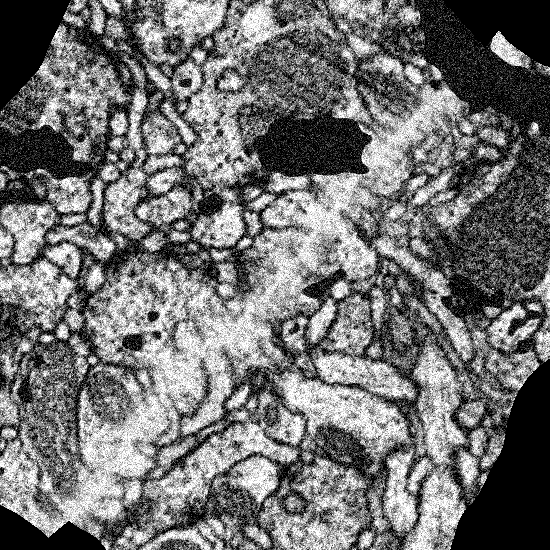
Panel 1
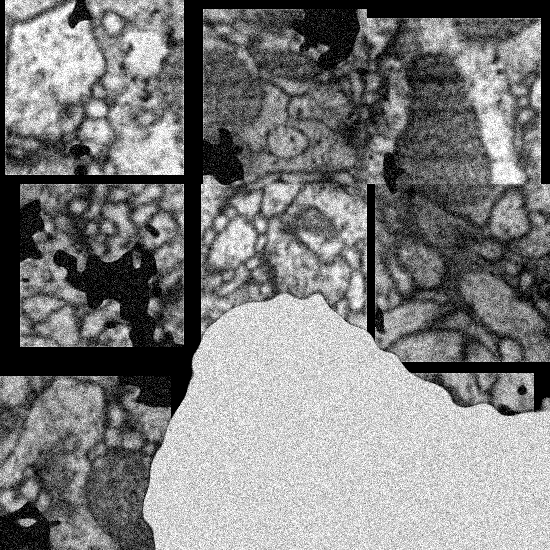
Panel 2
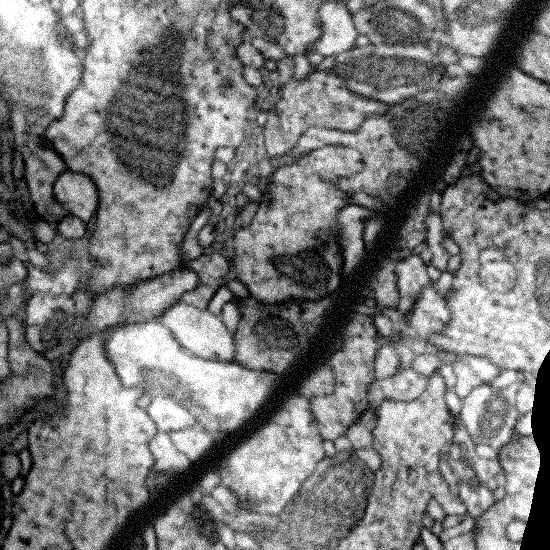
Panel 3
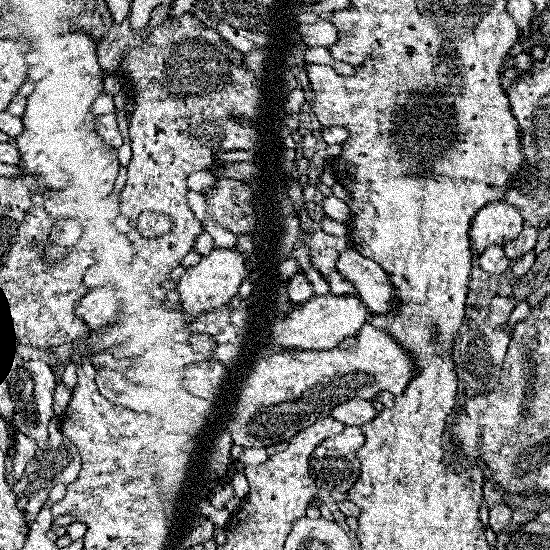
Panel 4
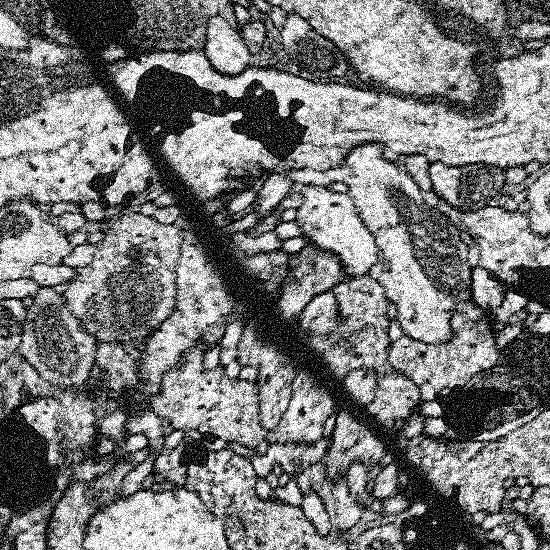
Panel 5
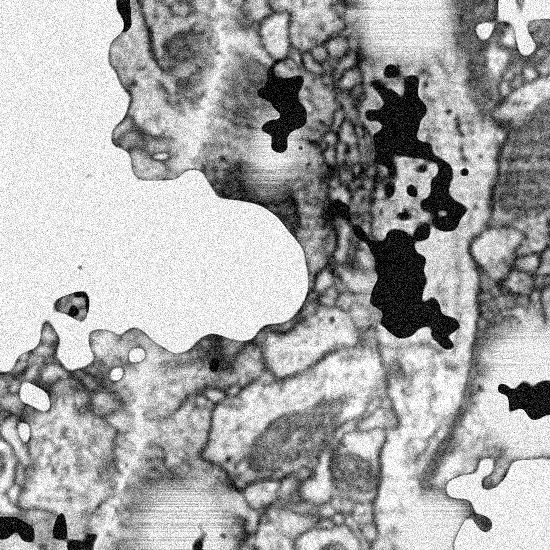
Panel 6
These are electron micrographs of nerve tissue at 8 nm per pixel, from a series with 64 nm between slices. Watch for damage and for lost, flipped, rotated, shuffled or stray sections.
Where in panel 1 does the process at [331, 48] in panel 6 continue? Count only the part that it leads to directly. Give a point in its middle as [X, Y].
[495, 137]

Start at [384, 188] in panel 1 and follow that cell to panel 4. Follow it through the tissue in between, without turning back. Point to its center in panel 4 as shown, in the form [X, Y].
[185, 84]

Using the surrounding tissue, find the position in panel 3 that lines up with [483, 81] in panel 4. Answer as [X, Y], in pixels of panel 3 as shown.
[106, 56]

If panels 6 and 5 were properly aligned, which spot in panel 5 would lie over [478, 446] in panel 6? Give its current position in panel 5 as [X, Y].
[435, 75]

